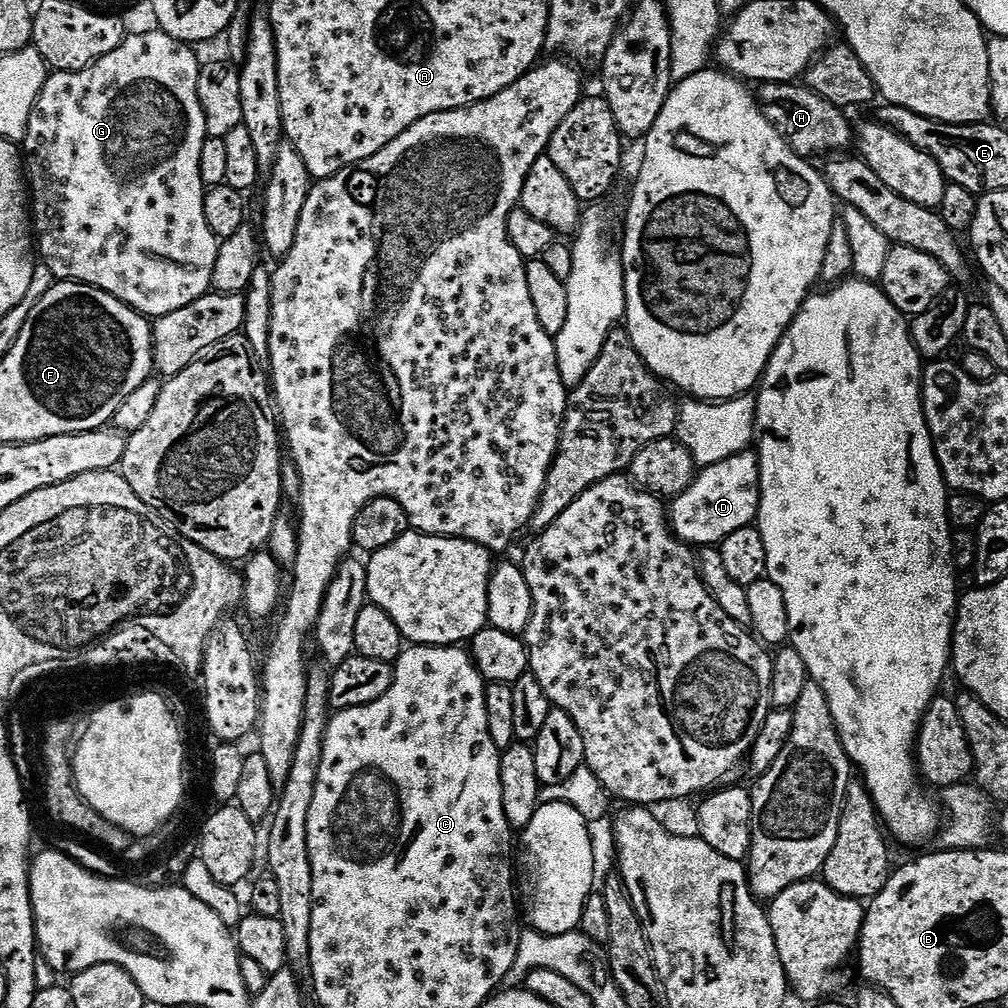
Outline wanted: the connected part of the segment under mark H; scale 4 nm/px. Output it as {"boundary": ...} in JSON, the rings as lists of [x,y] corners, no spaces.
{"boundary":[[[803,83],[766,84],[759,89],[758,101],[760,108],[778,134],[799,156],[815,158],[823,152],[840,154],[851,149],[854,144],[854,124],[847,120],[845,109],[826,102],[814,90],[810,90]]]}

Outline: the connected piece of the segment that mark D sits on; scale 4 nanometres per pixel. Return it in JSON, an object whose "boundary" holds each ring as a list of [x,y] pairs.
{"boundary":[[[745,450],[738,456],[731,456],[722,462],[703,465],[697,471],[692,484],[682,495],[670,504],[670,527],[679,540],[689,546],[718,546],[734,530],[751,528],[756,523],[760,509],[760,458],[755,451]]]}

